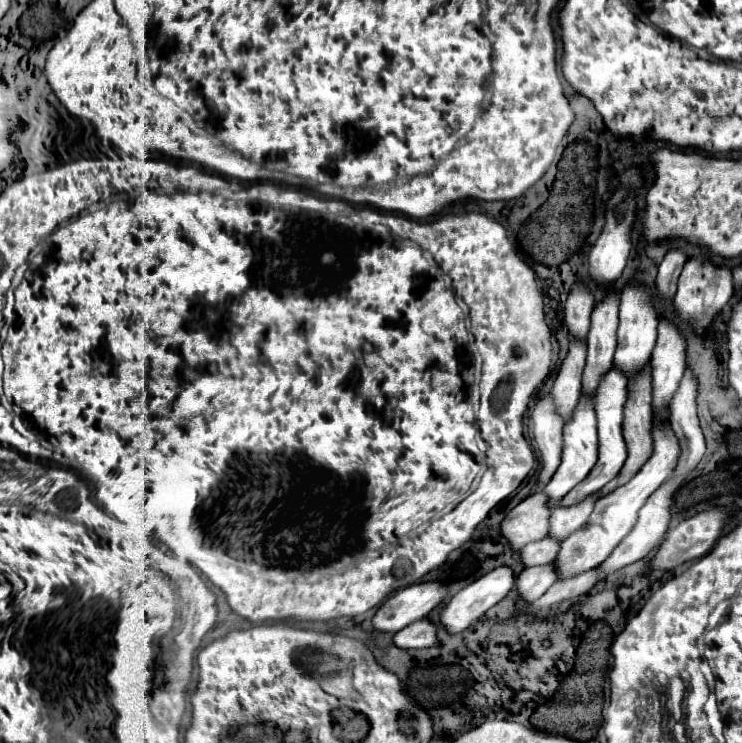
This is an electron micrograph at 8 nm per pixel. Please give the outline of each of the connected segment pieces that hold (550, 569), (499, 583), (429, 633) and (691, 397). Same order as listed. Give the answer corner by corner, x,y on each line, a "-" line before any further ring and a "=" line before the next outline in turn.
555,562
539,566
539,568
525,568
517,576
517,590
521,600
531,602
535,598
541,598
553,584
555,584
=
509,566
495,568
465,590
457,592
439,616
439,626
455,634
485,618
487,610
501,602
515,584
515,572
=
421,618
421,620
409,624
407,628
403,628
401,632
397,632
397,636
393,638
393,642
397,646
401,646
401,648
439,646
437,630
439,630
439,626
431,618
=
691,368
685,370
679,392
671,400
671,426
681,442
681,458
675,474
693,470
705,454
705,440
697,418
697,376

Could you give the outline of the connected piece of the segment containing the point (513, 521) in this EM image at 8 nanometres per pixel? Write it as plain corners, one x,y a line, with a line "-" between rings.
537,492
517,504
501,522
503,536
511,542
513,550
521,550
533,540
547,536
547,520
551,518
551,508
547,508
547,494

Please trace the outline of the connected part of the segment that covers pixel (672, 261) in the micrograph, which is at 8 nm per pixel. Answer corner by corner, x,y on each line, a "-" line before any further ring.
669,250
659,266
657,276
657,288
665,298
673,298
677,290
677,278
683,270
683,264
687,262
687,254
683,250

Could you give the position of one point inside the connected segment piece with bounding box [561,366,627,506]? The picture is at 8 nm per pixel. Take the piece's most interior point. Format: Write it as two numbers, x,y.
612,394

